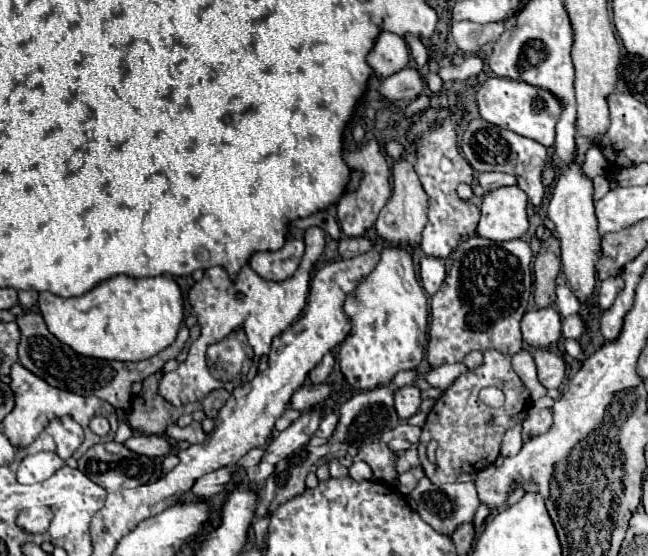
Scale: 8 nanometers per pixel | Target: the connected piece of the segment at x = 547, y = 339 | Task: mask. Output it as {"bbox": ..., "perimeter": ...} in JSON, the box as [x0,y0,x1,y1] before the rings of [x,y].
{"bbox":[522,308,562,348],"perimeter":[[[554,308],[530,310],[522,318],[522,338],[530,346],[548,348],[562,336],[562,320]]]}

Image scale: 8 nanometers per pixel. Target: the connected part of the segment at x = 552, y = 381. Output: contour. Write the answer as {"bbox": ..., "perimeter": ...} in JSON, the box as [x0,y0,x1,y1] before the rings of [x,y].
{"bbox":[534,350,566,388],"perimeter":[[[538,350],[534,354],[534,362],[538,366],[538,380],[544,388],[558,388],[566,376],[566,364],[564,360],[550,352],[550,350]]]}

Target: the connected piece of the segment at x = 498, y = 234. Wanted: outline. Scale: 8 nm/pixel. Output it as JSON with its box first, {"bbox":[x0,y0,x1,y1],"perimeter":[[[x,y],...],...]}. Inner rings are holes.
{"bbox":[478,186,528,242],"perimeter":[[[504,186],[488,192],[482,198],[482,218],[478,222],[478,236],[504,242],[520,238],[528,230],[526,216],[528,198],[518,186]]]}

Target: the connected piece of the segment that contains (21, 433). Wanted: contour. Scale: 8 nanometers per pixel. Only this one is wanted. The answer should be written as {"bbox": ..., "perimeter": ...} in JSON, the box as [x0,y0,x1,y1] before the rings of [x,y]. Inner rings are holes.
{"bbox":[2,362,118,458],"perimeter":[[[20,362],[12,364],[12,370],[10,370],[10,388],[14,392],[14,410],[4,418],[2,426],[4,426],[4,434],[8,436],[8,440],[12,442],[12,446],[28,446],[36,440],[36,436],[46,428],[46,424],[50,422],[50,414],[60,414],[60,416],[72,416],[82,428],[84,428],[84,442],[82,446],[74,452],[74,458],[80,458],[90,446],[94,444],[100,444],[100,442],[108,442],[108,440],[114,440],[114,434],[116,434],[116,428],[118,428],[118,420],[116,420],[116,410],[112,404],[108,404],[106,400],[100,400],[98,396],[78,396],[74,392],[68,392],[68,390],[60,390],[60,388],[54,388],[50,386],[46,380],[38,378],[36,374],[32,374],[30,370],[26,370]],[[92,416],[106,416],[108,422],[112,424],[112,430],[106,434],[106,438],[100,438],[96,436],[94,432],[90,432],[88,428],[88,422]]]}

